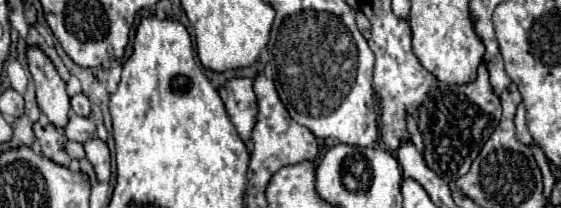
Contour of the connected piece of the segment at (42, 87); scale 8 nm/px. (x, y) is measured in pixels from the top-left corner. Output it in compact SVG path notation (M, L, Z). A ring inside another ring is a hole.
M28 48L28 66L36 84L36 98L42 114L56 128L64 128L70 120L70 96L66 84L50 58L38 48Z

